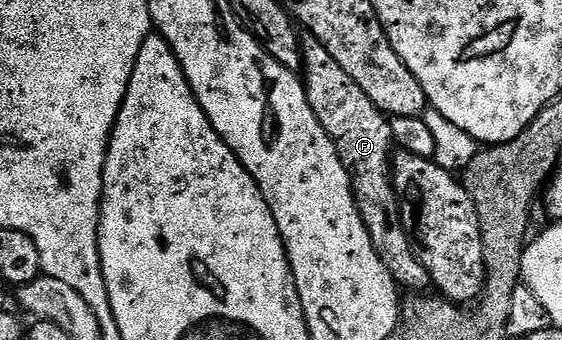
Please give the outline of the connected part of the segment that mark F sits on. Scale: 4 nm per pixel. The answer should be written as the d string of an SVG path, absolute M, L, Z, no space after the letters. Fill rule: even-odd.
M305 34L300 41L302 56L302 82L304 92L314 109L314 117L326 129L330 141L338 149L338 157L352 182L352 196L356 198L356 208L370 233L370 241L397 288L408 293L424 293L432 287L432 278L414 257L410 241L400 220L400 202L392 184L392 157L394 142L389 116L379 111L354 85L354 77L326 53L326 49L312 35Z

